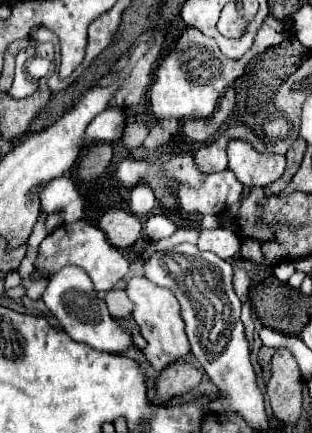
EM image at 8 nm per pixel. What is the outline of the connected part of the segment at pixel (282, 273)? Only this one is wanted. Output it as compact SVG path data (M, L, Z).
M281 261L279 265L275 265L275 277L277 277L279 281L287 281L295 270L293 261Z

